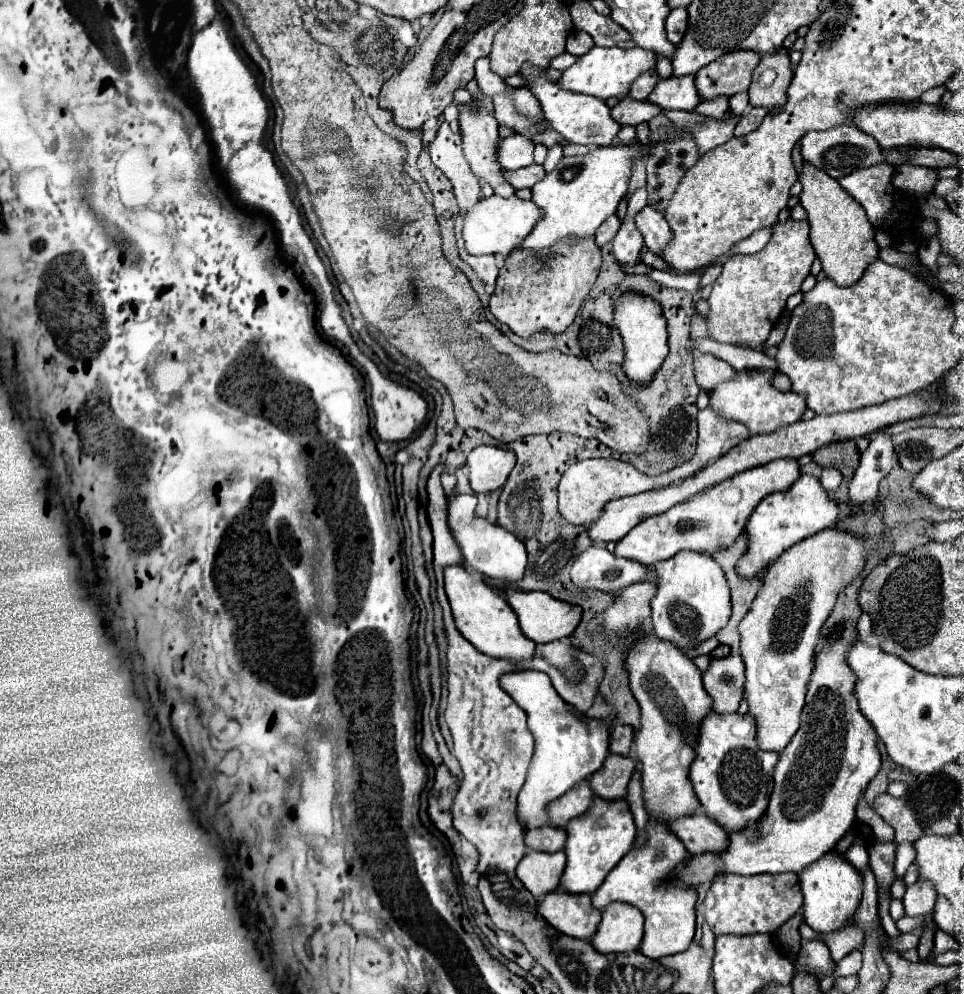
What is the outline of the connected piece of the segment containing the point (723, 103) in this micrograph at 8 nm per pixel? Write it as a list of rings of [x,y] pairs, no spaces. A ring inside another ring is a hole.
[[[719,96],[715,100],[705,100],[697,105],[697,108],[693,112],[697,114],[705,114],[709,118],[719,118],[725,110],[729,108],[729,98],[727,96]]]

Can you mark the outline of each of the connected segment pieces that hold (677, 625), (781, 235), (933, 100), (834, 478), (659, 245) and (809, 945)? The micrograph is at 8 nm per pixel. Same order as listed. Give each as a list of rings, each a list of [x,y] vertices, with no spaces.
[[[679,552],[671,560],[663,560],[659,564],[653,564],[657,570],[657,594],[651,600],[653,608],[653,630],[655,634],[669,642],[675,644],[679,650],[687,652],[691,648],[697,648],[703,640],[713,638],[731,618],[731,600],[729,600],[729,586],[725,580],[725,574],[721,566],[707,554],[697,554],[697,552]]]
[[[787,218],[785,222],[775,222],[771,232],[771,240],[761,252],[749,256],[735,254],[723,264],[723,272],[713,282],[713,292],[707,300],[707,330],[711,340],[763,350],[771,328],[785,310],[787,298],[799,292],[803,280],[811,274],[811,264],[817,256],[809,240],[809,222]]]
[[[944,86],[929,89],[921,95],[920,101],[927,104],[937,105],[940,103],[941,97],[945,91],[946,88]]]
[[[823,468],[821,484],[823,484],[823,488],[825,488],[829,494],[833,494],[833,492],[841,486],[841,482],[843,482],[843,476],[841,476],[839,470],[835,470],[835,468]]]
[[[645,206],[639,216],[635,216],[637,228],[643,232],[645,246],[655,254],[663,256],[663,248],[671,242],[671,228],[661,212],[655,212],[651,206]]]
[[[801,940],[801,952],[797,958],[799,964],[811,968],[815,978],[825,978],[835,974],[835,962],[831,960],[829,948],[819,940]]]

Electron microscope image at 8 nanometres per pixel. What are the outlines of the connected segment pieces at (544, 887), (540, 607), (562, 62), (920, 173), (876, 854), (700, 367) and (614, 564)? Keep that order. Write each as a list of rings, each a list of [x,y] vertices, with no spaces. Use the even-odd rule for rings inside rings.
[[[529,850],[517,866],[517,878],[527,886],[533,896],[543,898],[545,894],[559,890],[565,866],[567,856],[563,850],[555,854]]]
[[[507,590],[507,602],[515,610],[523,634],[529,640],[537,642],[537,644],[569,638],[573,634],[573,630],[579,626],[579,620],[583,616],[579,606],[555,600],[549,594],[545,594],[545,592],[515,592],[515,590]]]
[[[563,52],[563,54],[559,54],[559,56],[551,62],[551,68],[565,72],[565,70],[571,68],[571,64],[575,64],[575,62],[577,62],[577,56],[573,56],[573,54],[569,54],[569,52]]]
[[[903,164],[895,170],[893,184],[913,196],[923,196],[931,194],[935,190],[935,184],[939,182],[939,174],[933,168],[923,168],[923,166],[913,166],[913,164]]]
[[[873,842],[869,846],[869,864],[875,872],[879,892],[889,894],[891,884],[895,882],[895,844]]]
[[[709,355],[695,358],[694,372],[698,386],[706,390],[713,390],[717,384],[735,374],[735,370],[725,360],[710,358]]]
[[[595,544],[575,560],[575,564],[571,568],[571,580],[579,588],[597,588],[603,592],[611,592],[611,590],[617,592],[619,588],[623,588],[627,584],[637,584],[639,580],[655,582],[655,572],[651,572],[649,566],[643,566],[643,564],[633,562],[629,558],[613,556],[603,544]]]

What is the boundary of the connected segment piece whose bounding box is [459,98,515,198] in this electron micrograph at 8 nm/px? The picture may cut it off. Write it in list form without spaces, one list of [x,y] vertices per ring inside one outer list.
[[[473,98],[473,102],[469,106],[459,106],[459,124],[461,124],[461,136],[463,136],[463,152],[465,158],[473,170],[473,174],[481,180],[487,182],[495,194],[503,196],[503,198],[511,198],[515,196],[515,188],[511,188],[511,184],[507,184],[507,180],[503,180],[503,168],[499,168],[499,160],[495,160],[495,144],[501,140],[499,132],[497,132],[497,120],[493,118],[493,114],[487,114],[481,104],[477,102],[477,98]]]

